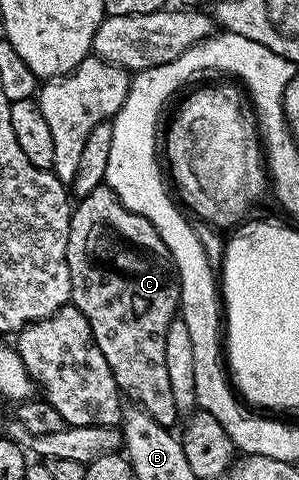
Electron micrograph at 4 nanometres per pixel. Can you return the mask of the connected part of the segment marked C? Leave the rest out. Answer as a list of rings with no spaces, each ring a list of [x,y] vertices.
[[[105,185],[94,189],[94,193],[90,193],[85,199],[81,199],[75,204],[72,220],[70,221],[66,257],[68,258],[70,277],[72,278],[71,306],[78,308],[82,313],[82,317],[86,317],[94,341],[98,345],[98,349],[102,349],[102,357],[106,357],[106,365],[110,365],[110,369],[114,373],[114,381],[119,385],[121,392],[127,398],[129,395],[132,398],[129,400],[135,406],[140,407],[146,413],[150,413],[150,417],[154,417],[154,421],[158,421],[158,425],[169,429],[175,428],[178,412],[174,405],[174,397],[170,394],[170,376],[166,373],[166,331],[170,329],[170,321],[177,318],[180,310],[180,272],[176,270],[170,249],[166,249],[162,237],[158,237],[158,229],[154,229],[154,225],[146,217],[126,209],[119,197]]]

